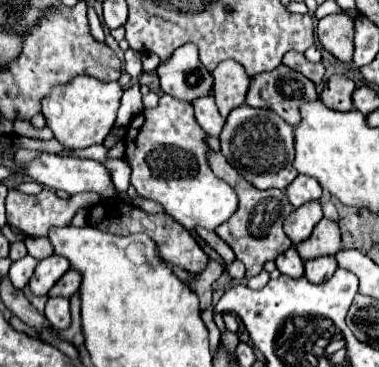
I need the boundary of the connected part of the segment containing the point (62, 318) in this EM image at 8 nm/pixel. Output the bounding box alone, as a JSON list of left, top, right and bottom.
[44,297,70,329]

